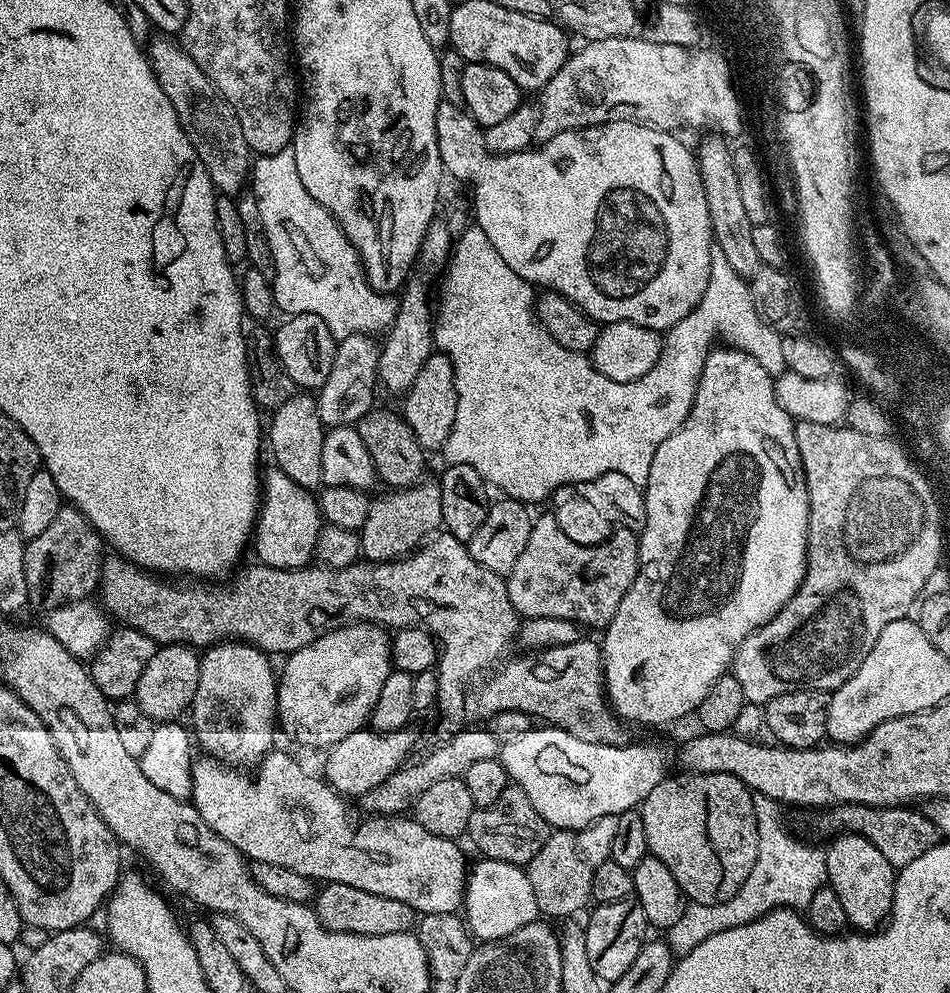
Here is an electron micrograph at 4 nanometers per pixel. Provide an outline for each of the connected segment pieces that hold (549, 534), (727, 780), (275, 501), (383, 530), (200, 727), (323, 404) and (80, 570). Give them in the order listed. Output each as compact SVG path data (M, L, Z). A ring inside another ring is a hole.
M551 514L537 515L532 522L526 550L518 554L514 570L507 573L508 597L521 617L566 618L575 620L581 626L589 624L592 628L603 629L614 618L618 602L626 598L626 590L630 590L639 568L640 541L635 535L613 534L602 544L579 544L562 534L558 522Z
M679 774L680 776L665 775L662 782L658 782L658 786L654 786L654 790L650 790L650 794L646 794L643 804L640 805L638 811L642 818L642 826L646 829L646 846L650 855L658 858L658 862L666 865L666 870L670 870L670 874L674 874L674 882L678 882L678 886L684 891L685 897L694 904L717 904L718 902L726 902L731 896L737 892L742 886L742 882L746 882L746 874L750 874L750 870L754 866L754 858L758 858L758 826L754 818L754 802L753 791L746 787L741 780L734 778L734 774Z
M269 467L262 476L260 511L254 525L254 548L259 563L271 568L303 568L313 563L322 527L319 499L309 489L286 478L282 470Z
M425 478L409 488L397 488L385 493L385 496L377 500L375 497L369 503L366 522L358 533L363 559L368 562L399 560L415 552L444 522L442 490L435 479Z
M217 642L205 652L208 653L200 656L198 690L194 690L190 709L190 717L192 716L190 728L194 733L195 743L201 753L213 756L215 760L223 760L224 763L233 766L248 766L244 764L255 766L273 751L272 739L276 736L278 724L276 715L278 676L275 671L272 673L272 664L268 661L271 660L269 653L247 642Z
M368 334L343 337L337 343L334 354L334 366L330 366L330 378L318 390L316 405L320 411L320 419L325 425L355 425L366 413L373 411L372 399L378 393L378 377L380 375L380 348Z
M63 505L54 521L25 543L23 570L29 603L51 610L59 605L87 599L99 585L100 561L103 557L103 540L89 520L72 505Z

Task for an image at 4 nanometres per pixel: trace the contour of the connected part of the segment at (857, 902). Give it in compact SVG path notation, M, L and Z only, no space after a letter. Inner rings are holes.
M840 834L832 845L827 845L824 857L828 875L827 887L838 894L846 910L849 925L864 934L877 931L892 911L897 869L886 862L886 858L882 858L882 853L878 846L874 846L874 842L851 834Z

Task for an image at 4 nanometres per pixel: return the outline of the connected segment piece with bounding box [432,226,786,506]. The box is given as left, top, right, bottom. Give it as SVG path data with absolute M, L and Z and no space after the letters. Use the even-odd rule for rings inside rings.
M469 226L461 236L459 233L455 237L454 251L448 257L448 263L443 272L444 293L440 296L440 305L437 303L434 308L432 338L435 347L448 356L454 366L454 382L458 394L458 414L454 414L454 426L450 430L450 438L444 443L442 456L445 456L445 461L448 464L474 466L474 470L478 470L478 474L482 474L485 484L493 489L501 488L504 491L501 493L505 497L518 500L525 506L533 506L532 504L538 503L539 500L547 501L552 493L559 490L564 484L586 482L607 472L626 474L626 478L630 478L630 482L634 482L634 486L638 486L643 490L648 485L650 466L654 462L654 454L657 452L658 446L662 446L662 442L666 442L666 438L670 438L670 434L674 434L674 430L678 430L682 426L682 422L686 422L686 418L690 414L694 394L698 390L698 382L704 369L704 360L717 343L716 335L720 335L724 339L721 341L727 347L735 348L737 352L745 352L752 359L762 362L762 366L767 370L769 377L781 376L786 370L782 358L781 333L768 325L755 312L755 306L752 305L749 281L734 271L729 260L717 246L710 250L710 282L706 282L706 294L702 294L698 306L694 306L694 310L690 310L690 314L686 314L686 318L682 318L682 322L678 322L672 328L667 329L656 365L646 374L642 374L642 378L625 384L614 382L596 371L592 366L591 359L585 353L566 350L566 346L562 346L558 342L554 342L554 338L550 338L550 334L541 326L540 320L536 316L538 296L533 285L527 284L521 276L514 274L514 270L510 270L510 266L506 266L506 262L502 262L502 254L498 254L498 250L494 250L490 238L486 238L486 234L482 229Z

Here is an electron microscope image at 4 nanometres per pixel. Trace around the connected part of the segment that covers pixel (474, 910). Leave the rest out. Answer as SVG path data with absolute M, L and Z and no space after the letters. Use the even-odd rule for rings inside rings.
M480 858L477 861L471 865L462 905L465 923L473 937L482 942L497 940L524 925L535 923L539 919L540 911L527 871L517 864L501 860Z

